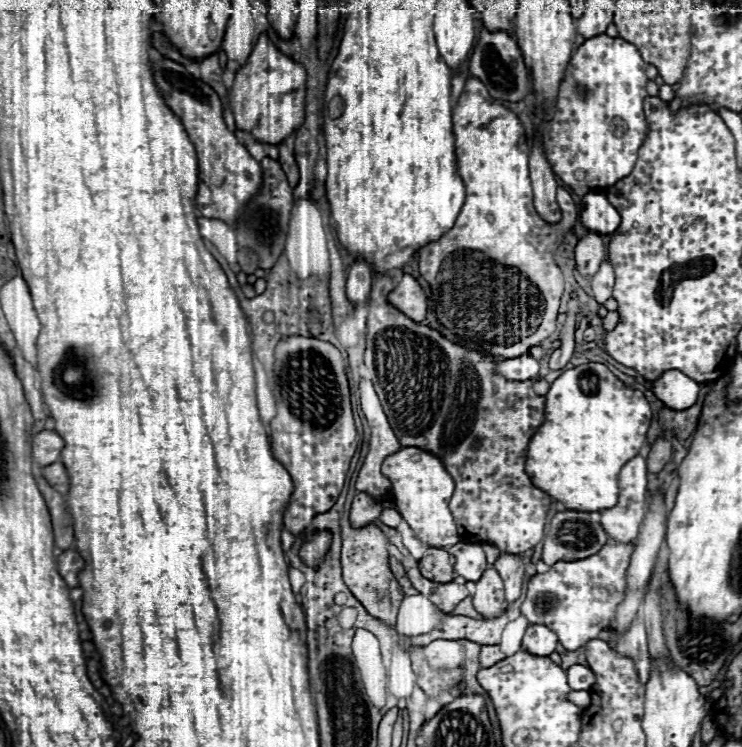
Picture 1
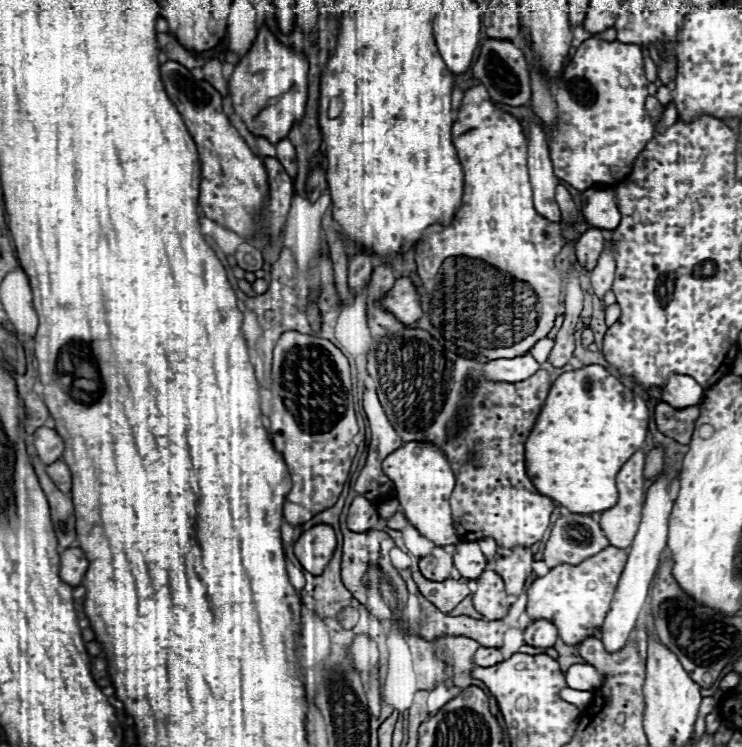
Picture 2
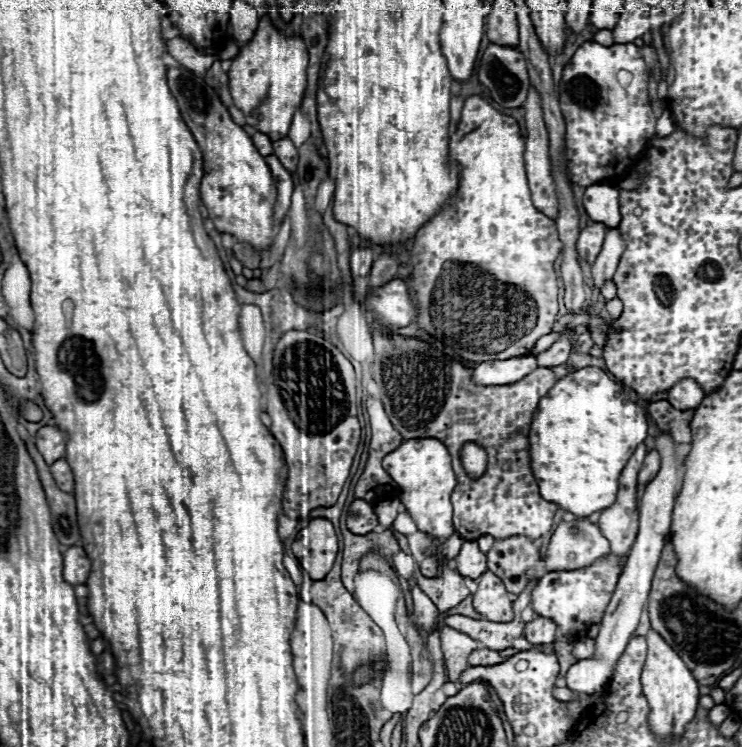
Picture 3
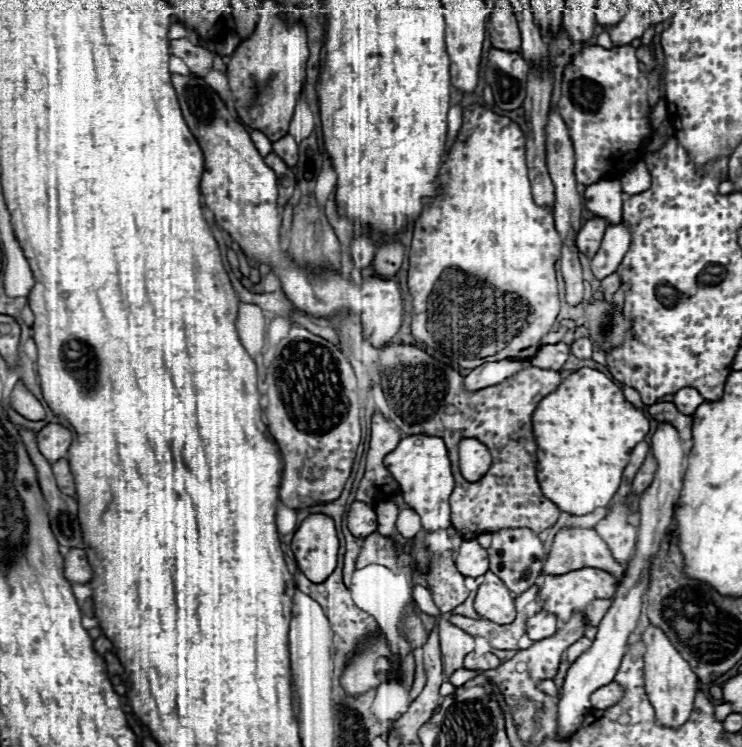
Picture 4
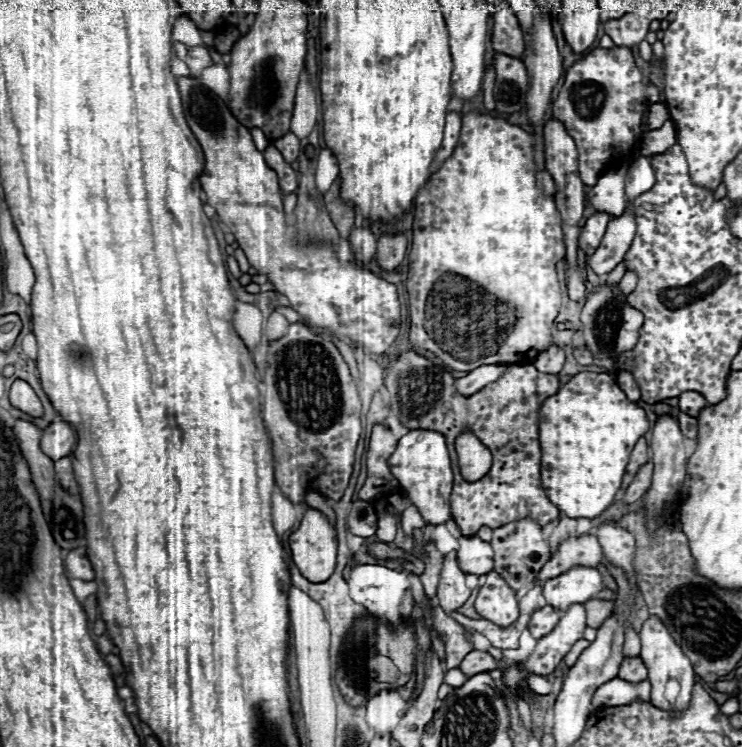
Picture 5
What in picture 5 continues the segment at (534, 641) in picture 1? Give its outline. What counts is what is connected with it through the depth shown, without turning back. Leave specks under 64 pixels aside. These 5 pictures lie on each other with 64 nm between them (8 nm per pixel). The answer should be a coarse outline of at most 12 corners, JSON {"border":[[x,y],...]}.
{"border":[[550,606],[536,610],[528,622],[534,638],[542,638],[560,622]]}

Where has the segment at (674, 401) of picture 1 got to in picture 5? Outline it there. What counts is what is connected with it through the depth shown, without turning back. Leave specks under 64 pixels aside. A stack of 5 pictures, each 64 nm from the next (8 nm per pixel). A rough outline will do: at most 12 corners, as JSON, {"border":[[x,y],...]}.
{"border":[[698,392],[678,396],[680,412],[698,416],[708,402]]}

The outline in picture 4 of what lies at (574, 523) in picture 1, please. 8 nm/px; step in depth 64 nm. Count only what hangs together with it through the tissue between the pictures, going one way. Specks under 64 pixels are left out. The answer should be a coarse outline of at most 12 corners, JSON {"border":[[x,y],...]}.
{"border":[[562,528],[544,574],[604,568],[624,568],[594,528]]}

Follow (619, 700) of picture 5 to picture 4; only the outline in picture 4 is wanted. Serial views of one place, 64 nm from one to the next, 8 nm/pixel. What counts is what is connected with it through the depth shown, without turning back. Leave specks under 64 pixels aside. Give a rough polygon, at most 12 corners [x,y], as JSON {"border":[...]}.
{"border":[[616,682],[598,688],[590,696],[594,708],[616,704],[622,688]]}

